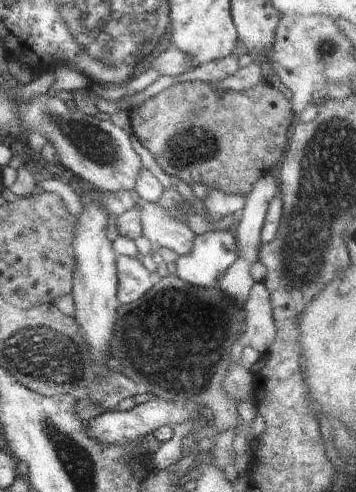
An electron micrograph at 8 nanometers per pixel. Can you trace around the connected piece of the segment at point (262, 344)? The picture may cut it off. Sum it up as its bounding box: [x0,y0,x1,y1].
[244,281,275,356]

